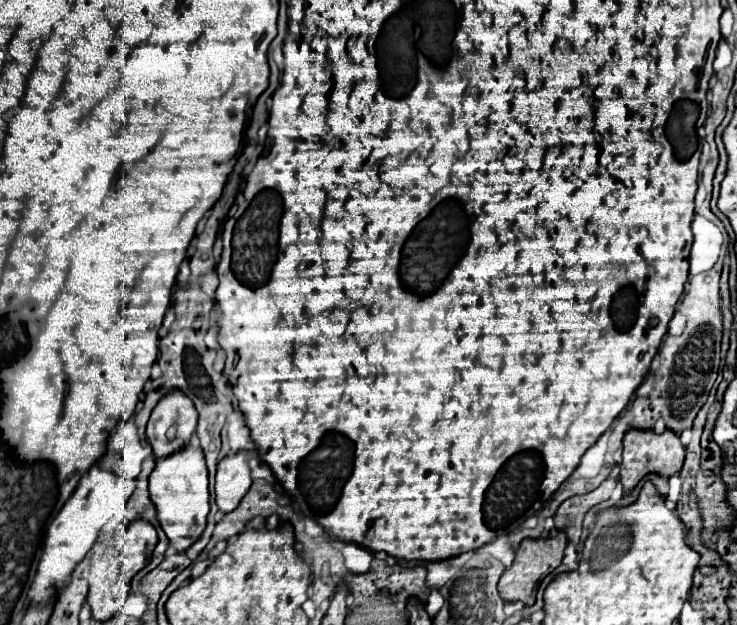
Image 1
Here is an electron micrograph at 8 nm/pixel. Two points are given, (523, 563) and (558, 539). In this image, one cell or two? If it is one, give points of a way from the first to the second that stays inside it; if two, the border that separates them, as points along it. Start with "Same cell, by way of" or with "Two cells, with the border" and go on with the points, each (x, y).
Same cell, by way of (544, 554)

